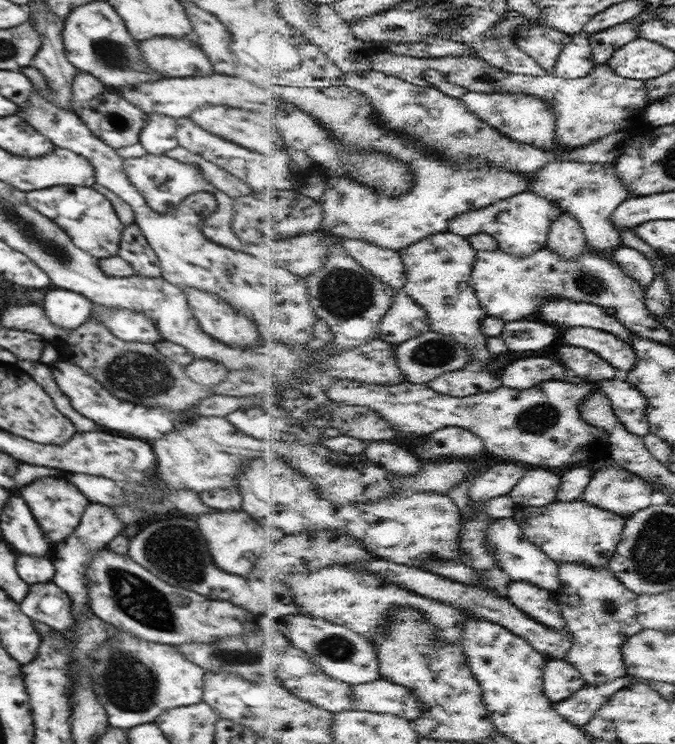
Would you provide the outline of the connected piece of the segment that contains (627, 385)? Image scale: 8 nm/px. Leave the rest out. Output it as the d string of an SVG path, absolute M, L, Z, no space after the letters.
M622 374L599 386L612 399L616 415L628 427L628 430L642 437L651 433L651 420L648 419L650 400L640 388L629 382L627 376Z

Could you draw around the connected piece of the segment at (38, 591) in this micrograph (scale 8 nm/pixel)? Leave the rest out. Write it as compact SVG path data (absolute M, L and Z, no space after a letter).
M52 582L29 585L28 594L19 605L28 618L46 625L48 629L62 632L73 626L71 600Z

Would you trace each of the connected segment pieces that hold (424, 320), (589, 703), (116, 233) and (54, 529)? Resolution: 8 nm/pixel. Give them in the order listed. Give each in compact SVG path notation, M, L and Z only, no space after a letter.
M406 290L399 292L391 312L384 317L381 338L399 346L433 330L431 316Z
M629 675L600 686L588 684L566 701L557 703L557 709L570 722L585 727L615 694L632 687L636 681L636 678Z
M52 186L52 190L34 190L28 192L25 196L26 202L38 210L40 214L48 216L50 220L54 220L62 230L66 230L66 234L70 238L74 238L74 246L84 250L88 254L95 256L98 259L110 258L118 255L120 248L120 239L125 227L125 224L120 222L112 203L95 188L88 186Z
M58 478L36 480L34 484L24 486L20 490L20 494L26 500L28 508L32 510L34 518L38 520L38 524L40 524L40 528L42 528L42 532L51 546L62 542L74 532L86 506L90 503L75 484L58 480Z

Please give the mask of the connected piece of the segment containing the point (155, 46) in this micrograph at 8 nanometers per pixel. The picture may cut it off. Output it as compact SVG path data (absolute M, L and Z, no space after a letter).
M156 36L139 44L144 62L168 78L209 75L215 72L196 40Z

